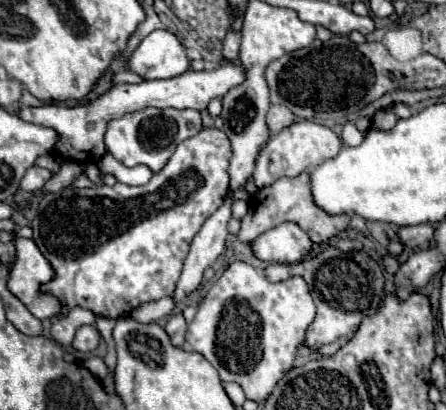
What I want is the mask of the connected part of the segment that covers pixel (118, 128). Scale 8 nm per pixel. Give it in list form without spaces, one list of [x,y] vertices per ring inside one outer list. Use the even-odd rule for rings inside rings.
[[[144,109],[132,115],[124,115],[120,119],[114,119],[108,123],[106,131],[106,147],[108,153],[114,155],[122,165],[126,167],[136,167],[136,165],[146,165],[152,171],[160,171],[164,163],[170,159],[174,153],[178,141],[184,141],[196,135],[202,129],[200,113],[194,109]]]

